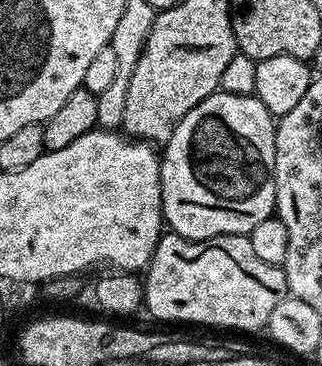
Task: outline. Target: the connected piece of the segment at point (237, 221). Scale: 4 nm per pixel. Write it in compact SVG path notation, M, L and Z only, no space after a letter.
M220 92L207 96L175 128L175 132L169 137L168 142L164 143L161 160L161 213L163 222L172 233L183 236L187 240L202 242L208 238L214 238L220 234L244 234L248 235L255 228L255 224L263 220L274 217L277 197L275 196L275 125L274 115L270 114L269 109L261 103L253 94L247 96L235 96L234 94L222 94Z

